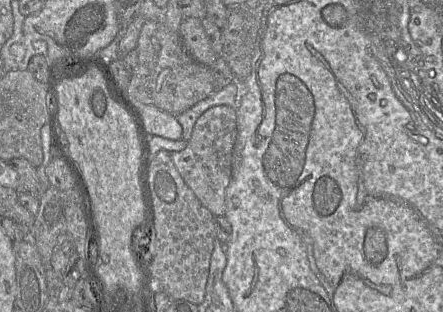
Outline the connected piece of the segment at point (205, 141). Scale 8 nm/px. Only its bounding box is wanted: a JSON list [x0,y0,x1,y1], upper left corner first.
[170,105,236,216]

